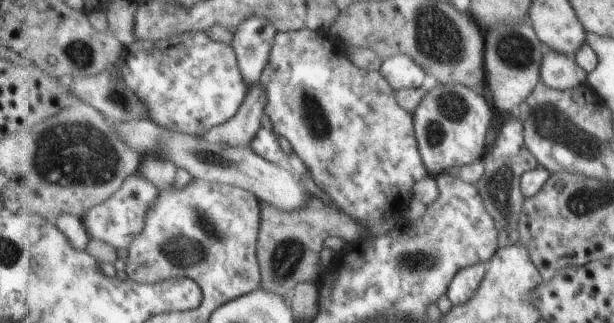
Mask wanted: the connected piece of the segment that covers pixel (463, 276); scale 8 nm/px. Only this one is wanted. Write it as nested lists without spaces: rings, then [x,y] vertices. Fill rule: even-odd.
[[[475,263],[474,266],[467,266],[459,271],[446,292],[450,302],[458,305],[471,300],[483,282],[488,269],[488,265]]]

